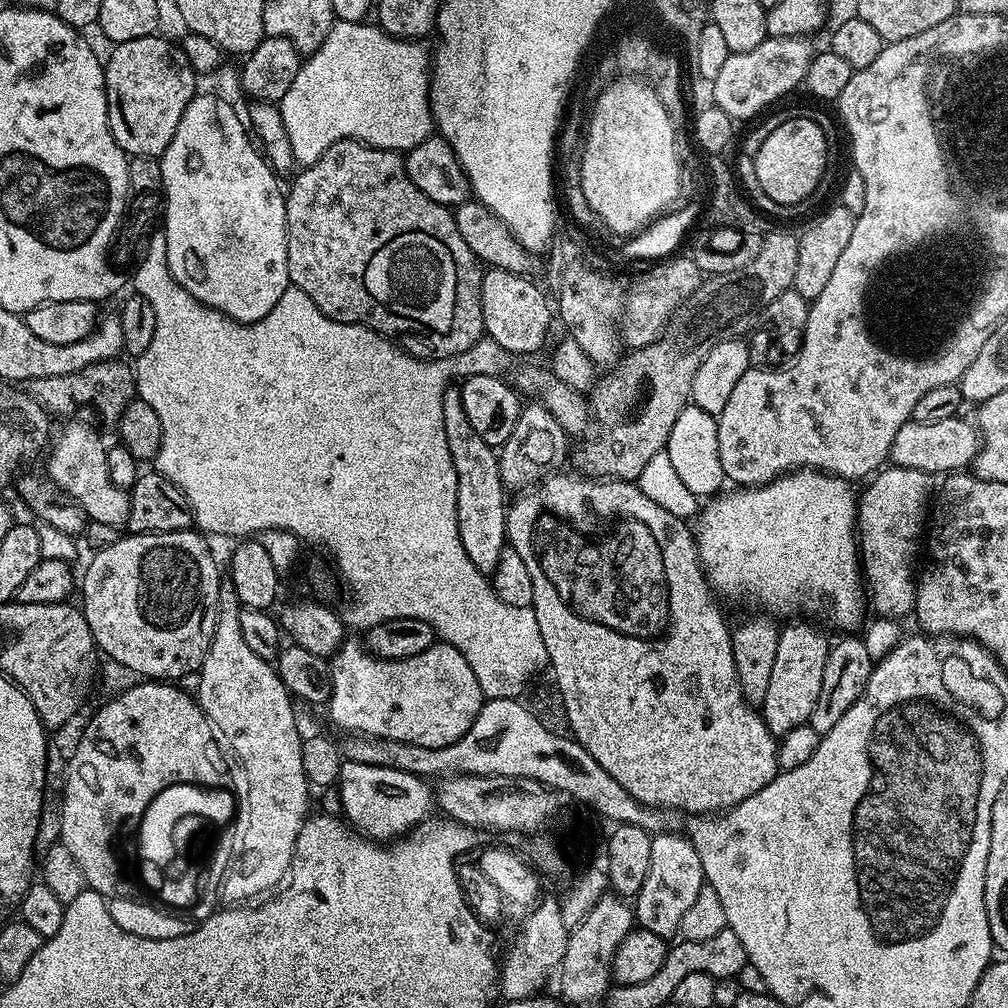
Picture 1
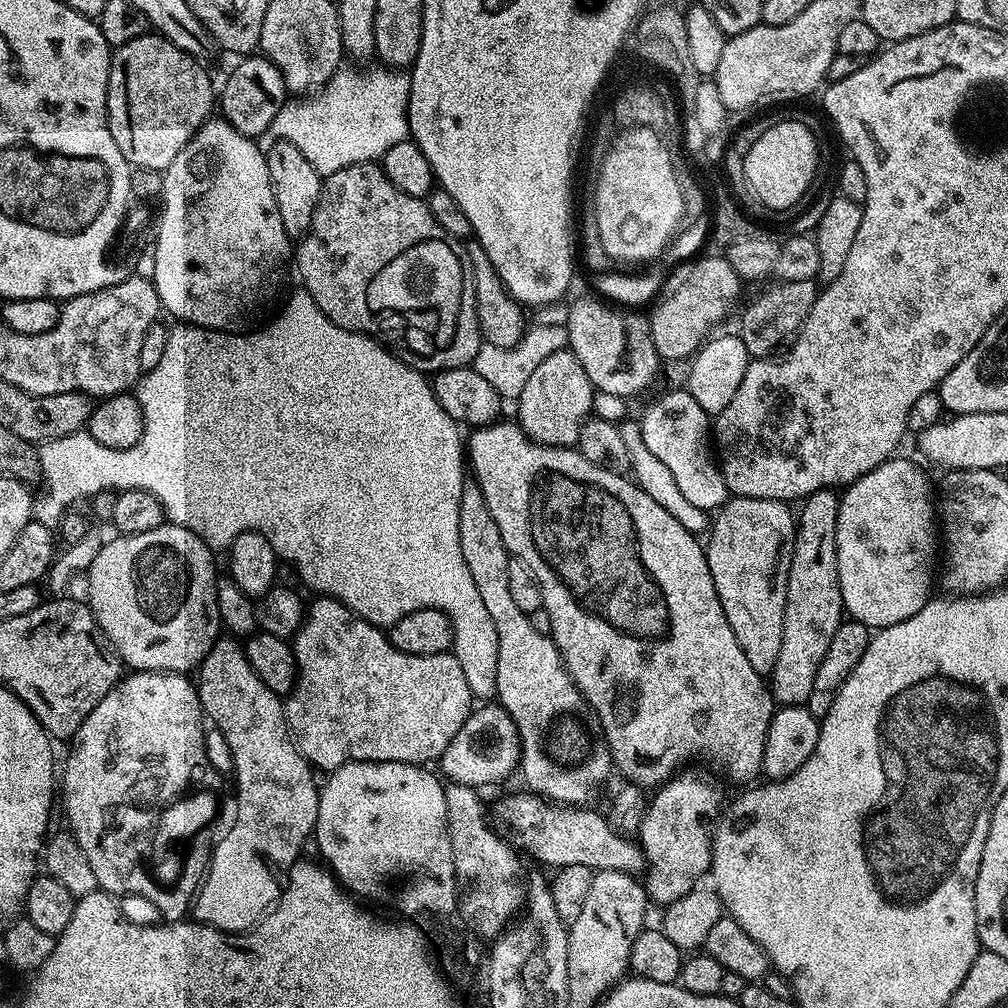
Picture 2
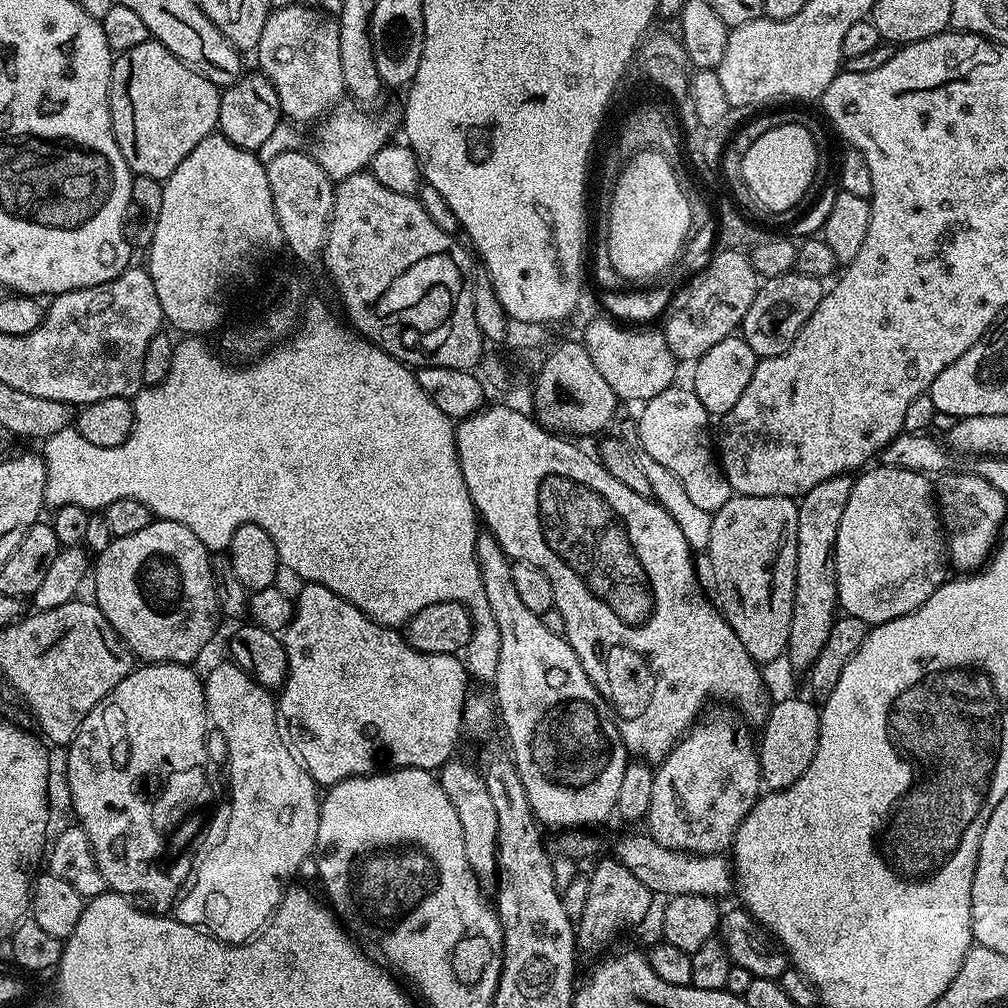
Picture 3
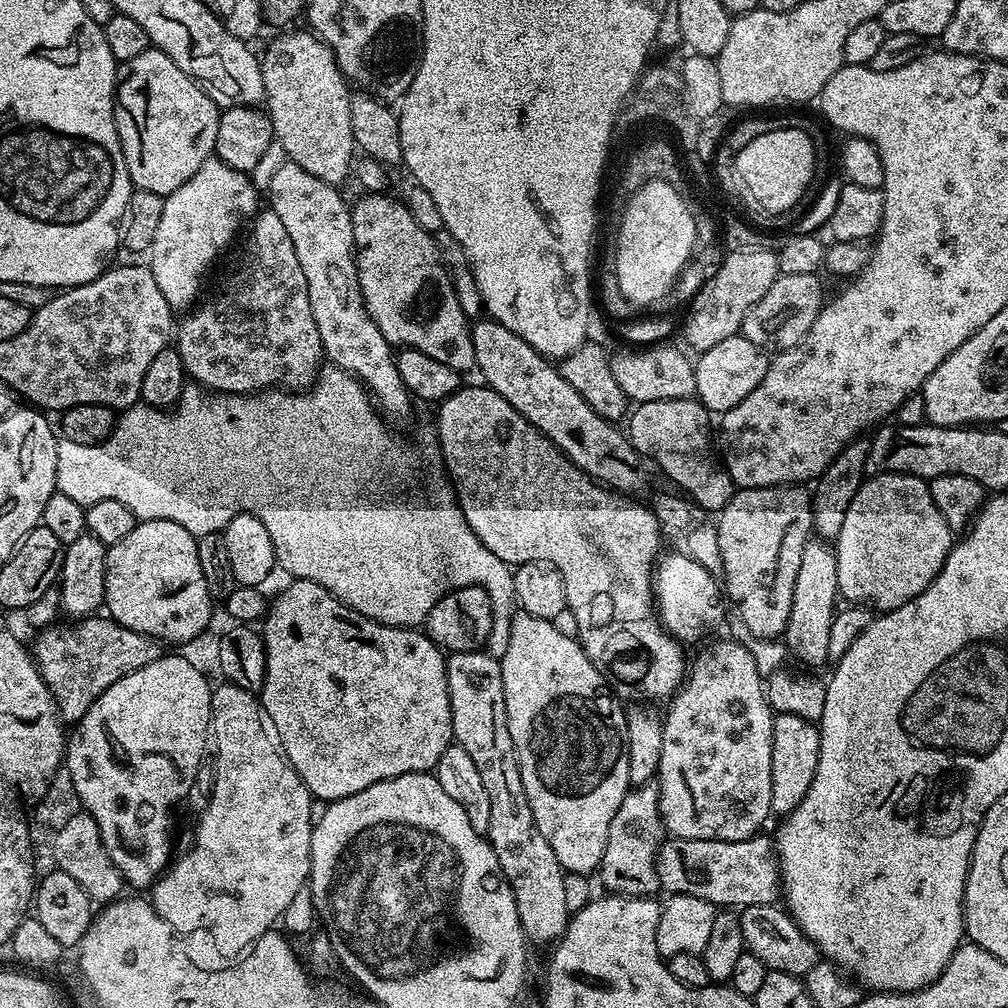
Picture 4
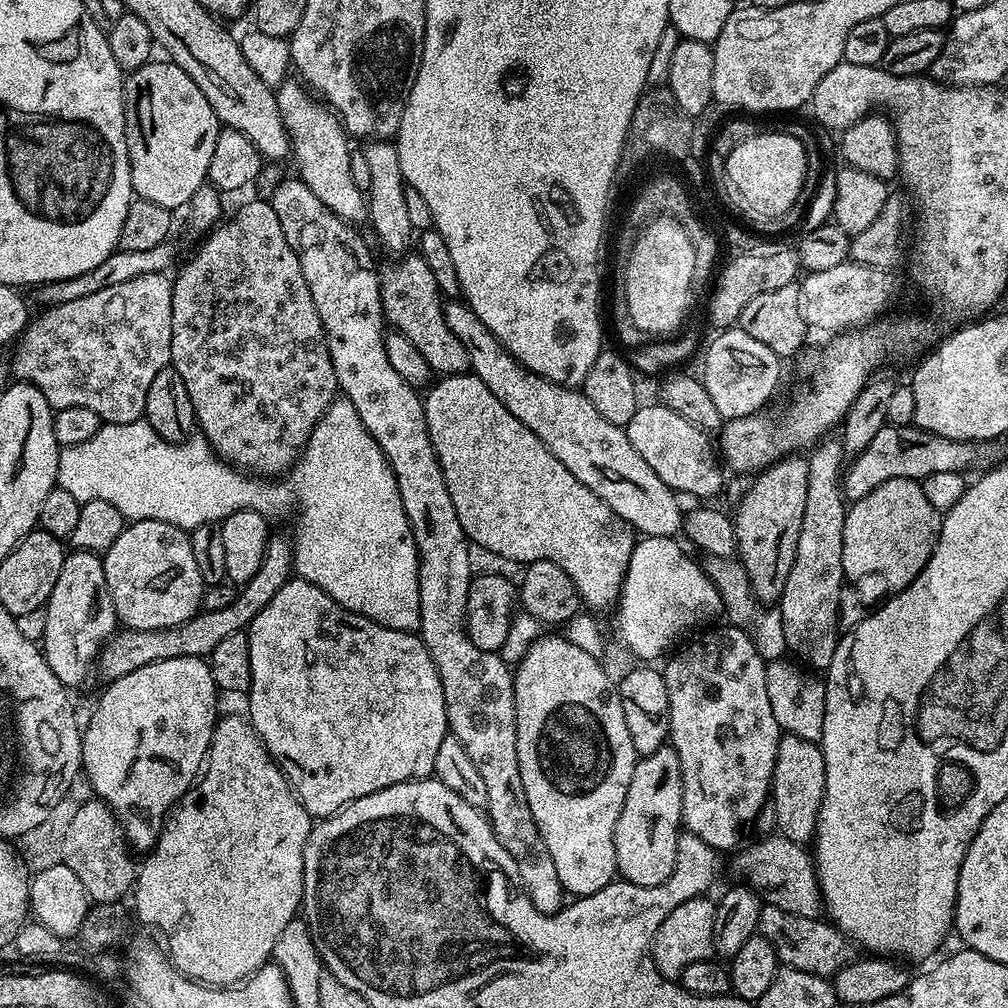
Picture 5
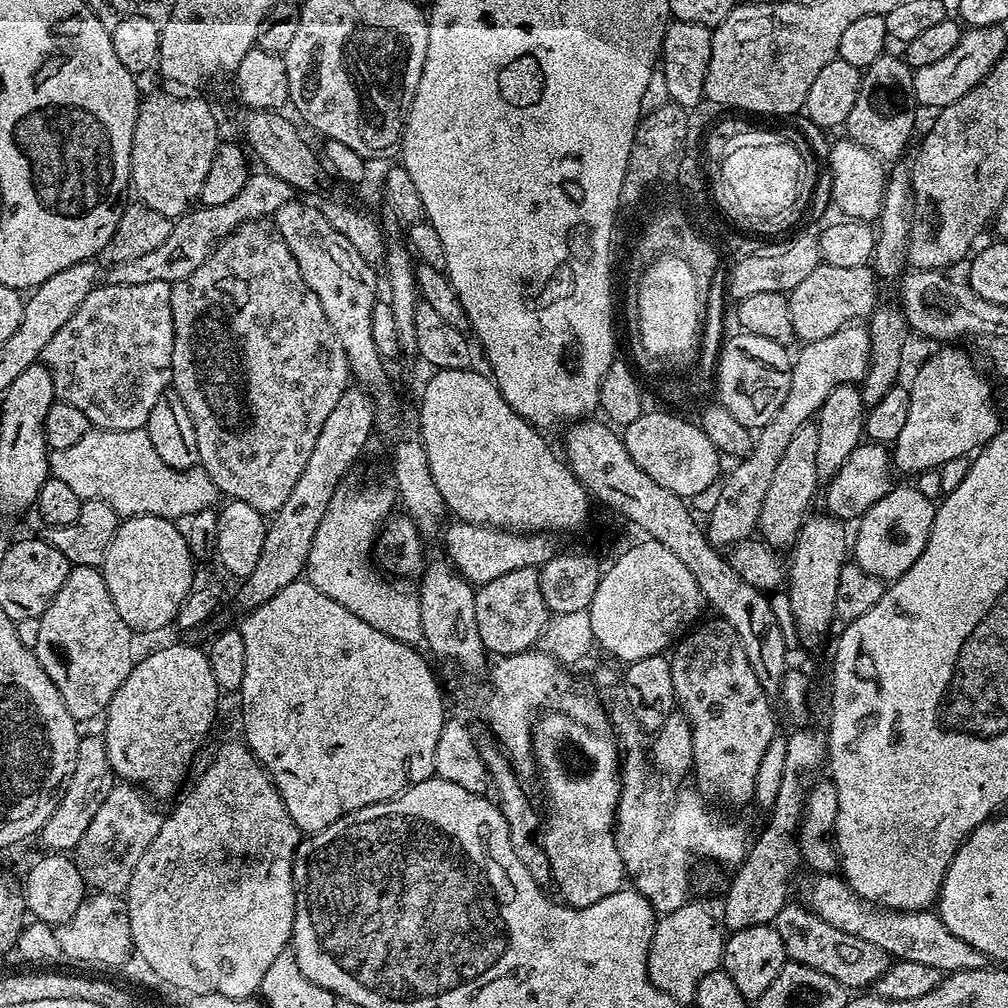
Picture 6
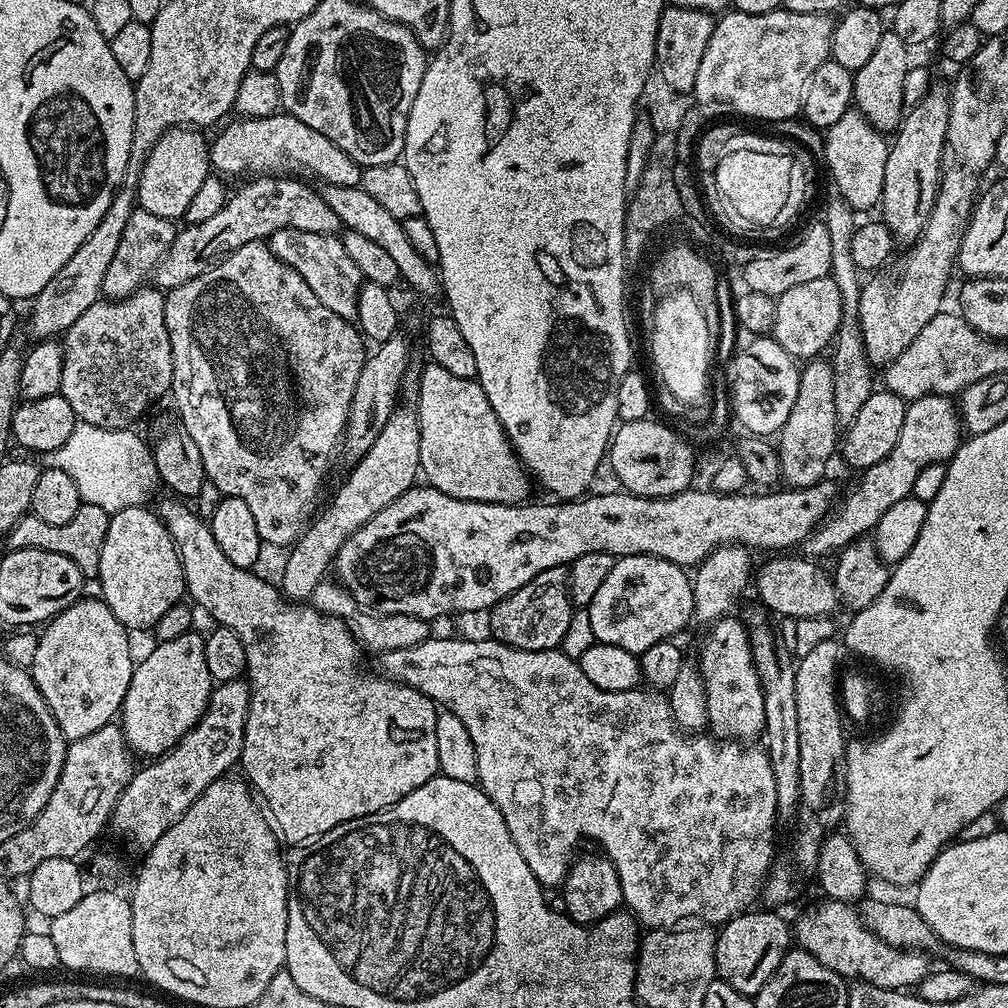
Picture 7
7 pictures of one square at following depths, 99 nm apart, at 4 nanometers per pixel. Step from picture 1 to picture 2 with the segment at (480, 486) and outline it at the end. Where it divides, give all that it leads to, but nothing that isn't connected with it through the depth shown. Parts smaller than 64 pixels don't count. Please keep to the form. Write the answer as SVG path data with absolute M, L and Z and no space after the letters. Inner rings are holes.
M465 482L462 486L462 498L458 506L458 543L462 545L462 558L474 578L474 586L478 586L478 595L486 605L490 618L494 618L498 630L498 674L496 675L496 696L498 702L510 714L519 730L522 747L522 772L524 780L531 791L547 796L562 804L579 805L580 800L592 788L595 780L600 780L610 772L610 757L603 743L592 745L584 724L580 721L582 701L568 672L560 662L560 652L551 635L536 632L531 624L529 613L518 610L514 598L510 598L510 553L502 542L502 534L498 534L498 522L494 522L494 514L490 514L490 506L486 506L486 498L480 485Z

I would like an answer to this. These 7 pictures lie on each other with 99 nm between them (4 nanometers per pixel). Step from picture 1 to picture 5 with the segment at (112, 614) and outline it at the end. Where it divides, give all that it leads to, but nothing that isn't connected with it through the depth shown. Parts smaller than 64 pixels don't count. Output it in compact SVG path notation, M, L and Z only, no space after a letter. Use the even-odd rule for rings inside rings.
M137 520L124 527L102 559L116 619L125 629L178 626L201 611L206 585L194 562L192 537L185 529L161 520Z

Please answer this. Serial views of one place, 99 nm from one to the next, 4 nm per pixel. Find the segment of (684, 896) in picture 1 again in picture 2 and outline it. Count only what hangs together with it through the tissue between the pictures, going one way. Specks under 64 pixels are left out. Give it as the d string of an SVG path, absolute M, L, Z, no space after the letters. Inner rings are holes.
M674 778L670 780L668 783L665 783L663 786L657 787L655 789L654 795L656 795L656 797L654 797L653 800L651 797L650 800L651 810L647 811L644 814L640 822L640 831L638 833L638 846L644 851L644 863L646 865L646 871L643 873L642 876L642 883L648 893L649 901L651 901L653 905L661 904L661 906L667 906L673 904L674 902L678 902L678 900L682 898L684 894L690 894L690 890L692 888L697 887L697 885L699 885L701 881L703 881L700 880L703 878L703 876L705 879L705 877L709 875L712 866L712 844L710 841L709 833L705 831L705 829L703 832L703 830L700 829L699 822L696 821L696 819L698 819L700 816L700 811L702 811L704 808L704 799L707 798L708 792L706 789L703 788L702 785L695 784L695 782L692 780L680 780L680 779L681 778Z

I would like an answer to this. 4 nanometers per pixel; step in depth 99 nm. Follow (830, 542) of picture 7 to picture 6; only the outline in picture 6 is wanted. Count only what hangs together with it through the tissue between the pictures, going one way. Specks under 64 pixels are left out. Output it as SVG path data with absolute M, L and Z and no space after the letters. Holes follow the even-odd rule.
M960 346L941 347L944 349L934 353L917 370L912 384L907 385L910 414L906 414L906 426L902 426L902 434L898 434L890 452L897 473L919 474L939 469L939 464L948 464L967 452L972 454L983 448L1002 427L997 405L988 404L992 388L987 378L956 347Z

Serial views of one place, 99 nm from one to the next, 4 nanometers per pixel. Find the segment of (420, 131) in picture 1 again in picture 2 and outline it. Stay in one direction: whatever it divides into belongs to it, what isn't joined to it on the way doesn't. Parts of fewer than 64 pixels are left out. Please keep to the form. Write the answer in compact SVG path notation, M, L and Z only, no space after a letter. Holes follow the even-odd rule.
M341 67L339 70L332 73L327 80L324 81L320 92L317 96L314 94L304 94L299 98L289 99L282 106L282 110L278 110L278 114L274 118L271 131L277 137L284 140L294 142L294 146L298 146L298 150L302 150L302 155L306 157L306 162L310 162L310 166L314 166L314 170L318 170L321 178L334 174L338 170L345 168L350 164L364 164L367 162L379 161L386 154L386 150L390 150L390 146L398 146L398 142L409 139L409 96L411 94L412 82L409 73L404 70L388 70L392 72L359 72L356 68Z

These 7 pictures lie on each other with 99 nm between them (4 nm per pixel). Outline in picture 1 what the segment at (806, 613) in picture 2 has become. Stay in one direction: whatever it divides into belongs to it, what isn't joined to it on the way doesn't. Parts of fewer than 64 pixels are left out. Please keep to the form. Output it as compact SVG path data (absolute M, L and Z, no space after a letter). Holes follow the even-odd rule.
M796 622L785 623L788 625L783 625L783 627L780 628L780 637L778 638L778 658L774 658L774 667L770 674L770 687L766 690L766 698L764 699L764 703L762 705L762 715L764 721L766 722L766 726L771 730L772 735L777 738L790 734L790 730L794 730L794 726L802 726L803 724L809 723L811 715L814 714L814 708L818 706L819 694L822 693L823 671L826 667L826 660L830 649L830 640L827 640L827 638L824 637L814 625L792 623Z

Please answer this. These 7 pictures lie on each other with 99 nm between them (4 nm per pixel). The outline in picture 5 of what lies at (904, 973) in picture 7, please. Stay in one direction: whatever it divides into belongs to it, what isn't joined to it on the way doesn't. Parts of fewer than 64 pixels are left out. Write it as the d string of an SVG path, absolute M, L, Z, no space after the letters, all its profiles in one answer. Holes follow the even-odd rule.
M764 904L760 909L759 935L764 936L774 946L776 956L785 968L797 968L815 976L832 978L837 972L853 962L854 945L839 928L817 918L811 920L798 914L790 914L786 910L778 910L774 906Z

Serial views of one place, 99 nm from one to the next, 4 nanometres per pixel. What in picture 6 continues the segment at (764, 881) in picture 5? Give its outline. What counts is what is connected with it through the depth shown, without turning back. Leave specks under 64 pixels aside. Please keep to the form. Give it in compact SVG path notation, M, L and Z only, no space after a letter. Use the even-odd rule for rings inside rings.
M822 872L811 878L813 880L804 888L803 903L812 912L818 913L822 922L830 922L834 930L842 930L842 934L854 934L854 938L874 942L874 946L897 960L934 966L934 970L942 974L989 967L990 958L982 954L982 950L974 950L970 942L962 942L958 934L950 934L946 922L942 922L935 911L899 912L896 908L881 908L879 904L872 904L859 896L840 874Z

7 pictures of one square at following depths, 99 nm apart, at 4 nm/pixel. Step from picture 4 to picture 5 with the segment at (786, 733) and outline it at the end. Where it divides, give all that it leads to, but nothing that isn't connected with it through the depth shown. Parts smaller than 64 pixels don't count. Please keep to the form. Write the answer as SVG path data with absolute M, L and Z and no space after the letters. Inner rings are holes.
M789 734L781 735L774 762L770 812L776 815L779 835L795 844L807 845L816 835L816 823L826 790L826 762L819 743Z

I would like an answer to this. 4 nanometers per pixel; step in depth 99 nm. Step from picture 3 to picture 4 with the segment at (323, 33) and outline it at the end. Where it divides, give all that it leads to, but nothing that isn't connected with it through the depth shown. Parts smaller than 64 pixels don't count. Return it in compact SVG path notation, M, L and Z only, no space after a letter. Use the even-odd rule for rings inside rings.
M292 31L276 34L268 49L262 52L260 61L272 134L291 163L310 170L310 174L322 178L322 182L340 186L347 176L349 179L354 168L350 84L336 65L336 55L315 32Z

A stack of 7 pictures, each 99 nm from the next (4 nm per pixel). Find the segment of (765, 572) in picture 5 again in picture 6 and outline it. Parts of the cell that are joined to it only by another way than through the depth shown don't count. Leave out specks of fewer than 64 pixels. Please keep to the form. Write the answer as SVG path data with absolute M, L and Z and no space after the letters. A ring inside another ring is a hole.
M815 427L800 428L798 434L790 442L790 446L786 446L786 454L782 454L782 459L774 470L770 490L766 490L766 502L762 502L758 525L759 535L773 550L791 549L805 522L806 513L809 511L807 510L808 503L811 502L812 495L816 492L816 486L821 483L817 473L817 445L818 434Z

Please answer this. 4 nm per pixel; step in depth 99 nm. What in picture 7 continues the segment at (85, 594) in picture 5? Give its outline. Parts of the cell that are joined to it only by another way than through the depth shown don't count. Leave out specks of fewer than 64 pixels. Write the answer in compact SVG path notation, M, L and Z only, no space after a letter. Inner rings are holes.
M96 596L77 600L43 627L29 672L65 739L85 737L117 717L136 665L128 636L129 629Z

